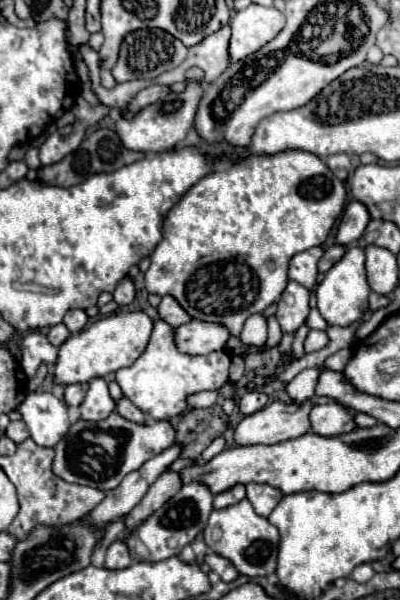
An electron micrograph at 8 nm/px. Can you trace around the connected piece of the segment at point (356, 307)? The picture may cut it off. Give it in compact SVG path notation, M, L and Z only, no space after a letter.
M357 245L347 247L345 257L341 257L341 261L337 261L337 265L333 265L327 273L325 279L317 285L317 309L319 313L327 319L329 325L349 325L357 319L363 317L363 313L367 311L367 299L369 299L369 285L367 285L367 277L365 277L365 251Z

